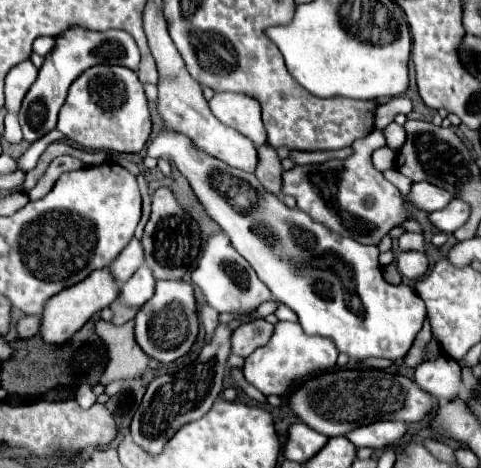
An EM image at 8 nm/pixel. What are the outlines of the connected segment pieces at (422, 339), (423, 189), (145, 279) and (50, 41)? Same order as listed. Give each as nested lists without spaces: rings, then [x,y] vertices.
[[[426,317],[421,331],[418,333],[414,343],[404,358],[404,362],[408,367],[416,368],[419,364],[425,363],[425,361],[433,361],[433,359],[439,357],[439,355],[429,353],[429,349],[427,349],[431,339],[431,327]]]
[[[419,181],[419,183],[411,185],[411,191],[405,195],[405,199],[413,207],[417,207],[425,213],[431,213],[431,211],[443,209],[451,201],[451,195],[427,181]]]
[[[141,265],[135,271],[135,275],[121,285],[117,301],[127,307],[141,307],[153,297],[153,291],[155,291],[155,279],[147,269],[147,265]]]
[[[39,37],[33,42],[33,52],[45,57],[55,46],[55,39],[50,37]]]

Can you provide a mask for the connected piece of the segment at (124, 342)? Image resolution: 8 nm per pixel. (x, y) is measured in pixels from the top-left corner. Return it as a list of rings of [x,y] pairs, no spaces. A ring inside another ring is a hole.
[[[97,321],[95,333],[107,347],[107,365],[99,379],[101,385],[109,385],[115,379],[137,379],[145,369],[157,369],[159,363],[143,355],[133,337],[133,323],[113,325]]]

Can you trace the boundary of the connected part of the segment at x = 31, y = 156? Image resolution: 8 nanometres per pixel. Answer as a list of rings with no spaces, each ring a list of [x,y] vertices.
[[[54,129],[41,139],[32,143],[29,149],[21,156],[17,162],[18,168],[27,172],[35,167],[40,155],[45,151],[52,142],[63,139],[63,135],[58,130]]]

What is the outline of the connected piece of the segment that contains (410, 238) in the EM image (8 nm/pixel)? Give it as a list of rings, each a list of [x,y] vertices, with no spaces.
[[[403,233],[399,237],[401,251],[423,251],[423,235],[421,233]]]

